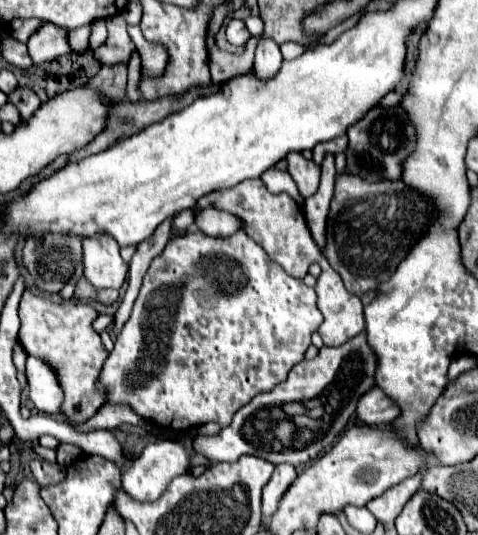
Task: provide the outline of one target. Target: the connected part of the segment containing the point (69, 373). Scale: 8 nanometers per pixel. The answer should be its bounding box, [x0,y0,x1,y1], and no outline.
[18,288,108,426]

